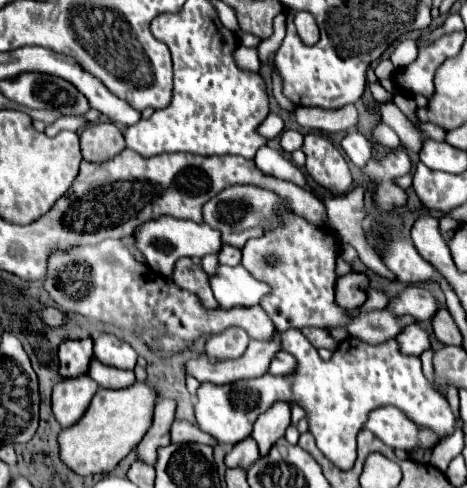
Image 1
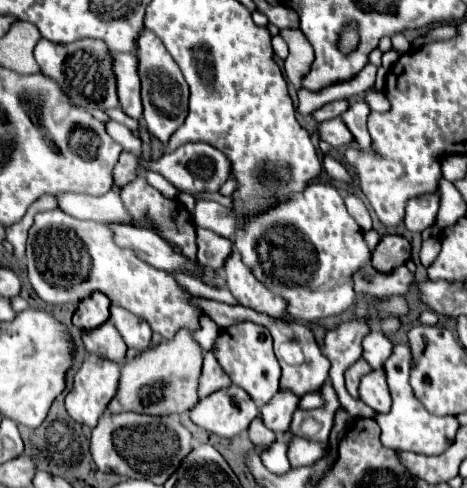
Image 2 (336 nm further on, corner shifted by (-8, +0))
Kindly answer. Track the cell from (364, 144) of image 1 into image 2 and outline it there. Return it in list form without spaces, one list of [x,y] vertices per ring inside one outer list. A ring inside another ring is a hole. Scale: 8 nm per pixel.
[[[342,118],[336,120],[328,120],[324,124],[320,124],[320,136],[324,142],[328,142],[334,148],[342,148],[342,146],[350,146],[354,142],[352,132],[348,130],[348,126],[344,124]]]

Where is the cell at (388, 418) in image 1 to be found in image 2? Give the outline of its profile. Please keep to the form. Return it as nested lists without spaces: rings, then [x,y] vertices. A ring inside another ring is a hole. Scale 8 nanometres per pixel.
[[[372,370],[368,376],[360,382],[360,400],[374,408],[376,412],[388,412],[390,410],[390,392],[386,384],[386,376],[382,370]]]

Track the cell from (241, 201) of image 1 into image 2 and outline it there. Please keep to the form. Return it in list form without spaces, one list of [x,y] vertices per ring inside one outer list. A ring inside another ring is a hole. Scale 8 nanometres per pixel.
[[[198,200],[196,210],[194,210],[194,224],[198,228],[214,230],[218,236],[232,238],[238,224],[238,216],[232,210],[220,206],[218,202]]]

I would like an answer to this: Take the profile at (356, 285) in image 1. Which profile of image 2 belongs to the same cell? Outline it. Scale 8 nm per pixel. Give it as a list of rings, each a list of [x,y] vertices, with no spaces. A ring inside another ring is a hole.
[[[382,236],[372,252],[372,266],[378,272],[394,272],[410,258],[410,242],[402,236]]]

